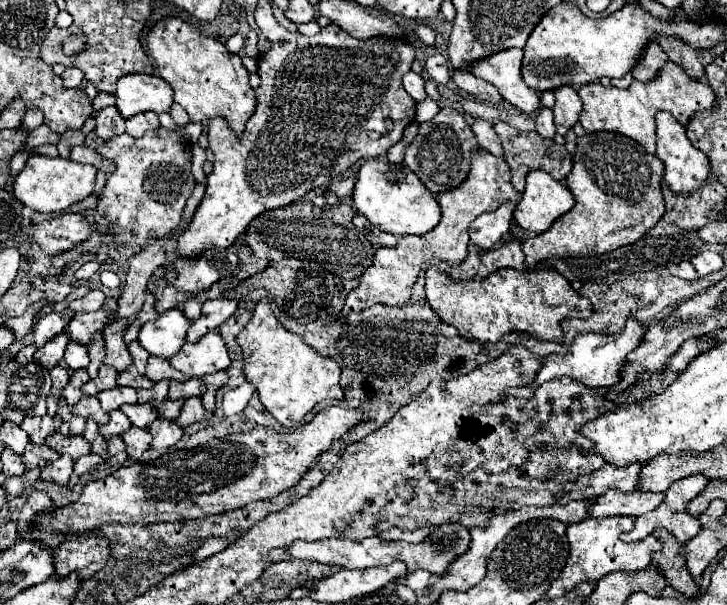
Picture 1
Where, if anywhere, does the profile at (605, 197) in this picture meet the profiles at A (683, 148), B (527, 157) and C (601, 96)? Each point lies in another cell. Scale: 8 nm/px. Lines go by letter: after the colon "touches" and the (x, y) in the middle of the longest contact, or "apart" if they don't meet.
A: touches (663, 165)
B: touches (571, 168)
C: touches (624, 135)

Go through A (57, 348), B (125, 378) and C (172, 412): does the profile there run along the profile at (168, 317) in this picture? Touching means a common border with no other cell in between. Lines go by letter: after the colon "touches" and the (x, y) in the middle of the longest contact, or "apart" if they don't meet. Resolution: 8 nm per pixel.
A: apart
B: apart
C: apart

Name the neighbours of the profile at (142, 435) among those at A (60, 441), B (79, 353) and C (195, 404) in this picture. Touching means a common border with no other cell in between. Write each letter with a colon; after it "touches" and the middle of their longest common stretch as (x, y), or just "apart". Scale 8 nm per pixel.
A: apart
B: apart
C: apart

